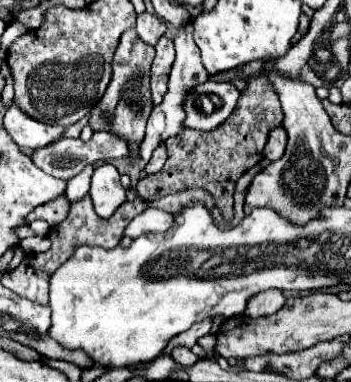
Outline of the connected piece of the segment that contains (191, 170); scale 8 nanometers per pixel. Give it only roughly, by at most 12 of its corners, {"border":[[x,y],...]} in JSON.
{"border":[[263,75],[247,79],[215,131],[183,129],[137,183],[155,201],[199,185],[231,219],[237,179],[263,159],[283,111]]}

